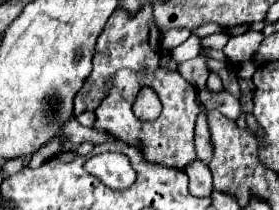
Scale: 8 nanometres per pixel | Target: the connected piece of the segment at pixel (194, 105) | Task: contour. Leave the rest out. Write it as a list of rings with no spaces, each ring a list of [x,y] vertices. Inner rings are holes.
[[[155,68],[153,72],[147,70],[117,70],[113,76],[113,84],[105,96],[105,100],[95,110],[95,130],[103,130],[117,140],[137,148],[143,152],[143,158],[151,164],[161,164],[167,168],[185,170],[195,162],[194,129],[196,119],[201,112],[197,100],[197,88],[187,82],[179,70],[175,68]],[[141,88],[151,88],[163,100],[163,112],[155,122],[141,122],[135,118],[131,106],[135,96]]]

